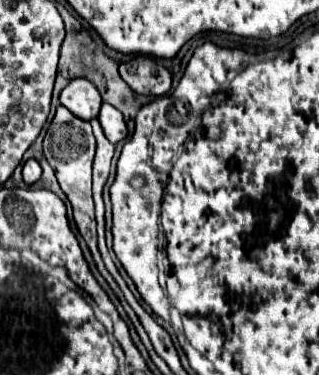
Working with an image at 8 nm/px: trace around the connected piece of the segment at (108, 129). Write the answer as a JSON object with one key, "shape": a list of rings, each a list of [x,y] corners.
{"shape":[[[104,103],[104,105],[102,105],[98,119],[100,119],[100,125],[102,125],[108,141],[118,143],[118,141],[122,141],[122,139],[128,135],[122,113],[120,113],[116,107],[112,107],[110,103]]]}

